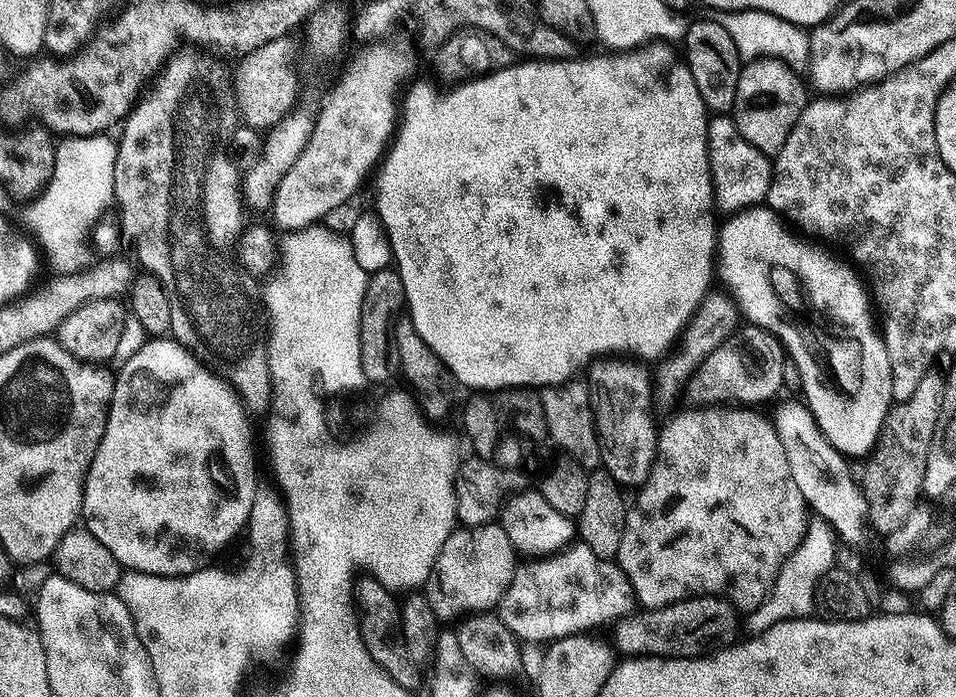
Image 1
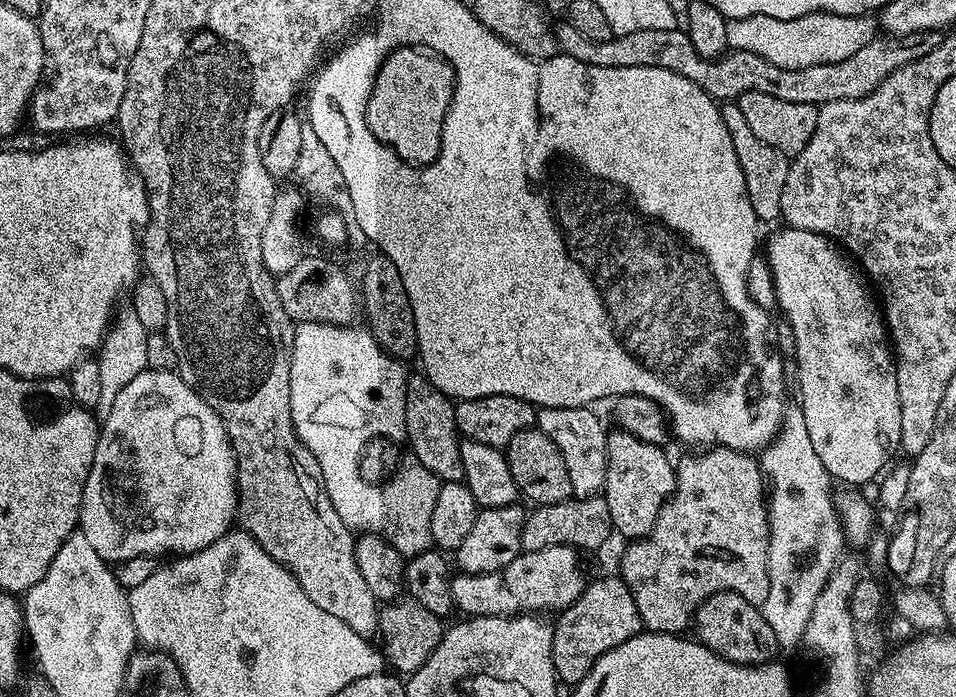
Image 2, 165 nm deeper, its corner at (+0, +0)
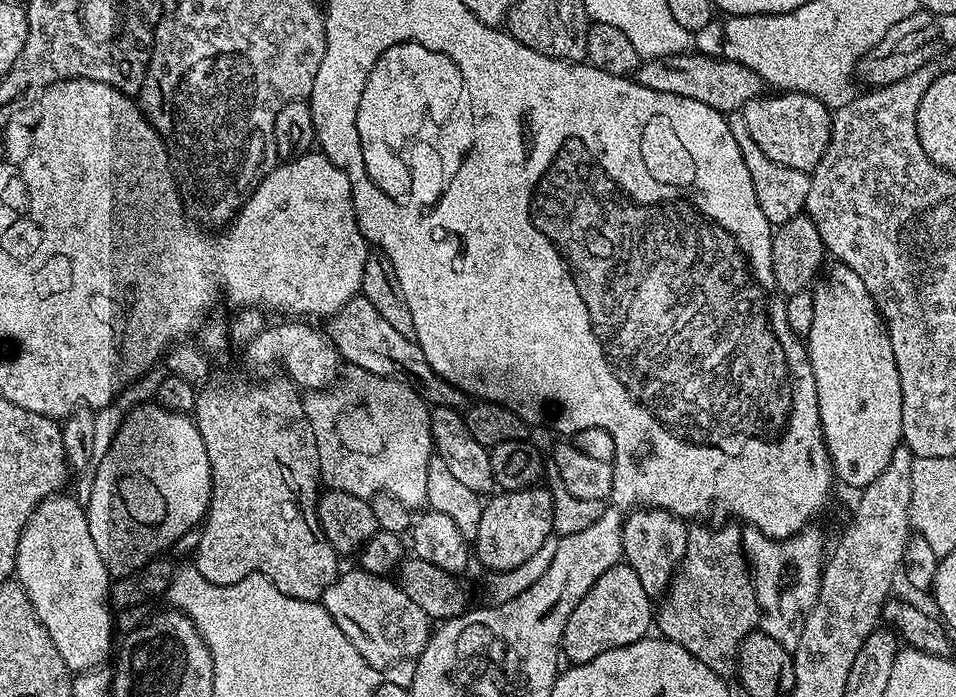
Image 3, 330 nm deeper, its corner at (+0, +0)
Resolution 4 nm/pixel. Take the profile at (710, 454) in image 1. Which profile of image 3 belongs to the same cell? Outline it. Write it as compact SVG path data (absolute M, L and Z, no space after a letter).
M724 524L721 528L689 527L684 561L676 569L676 575L654 612L654 624L657 629L660 627L659 635L663 639L678 642L678 646L698 658L698 662L710 666L710 670L725 678L737 671L740 644L751 632L757 631L760 622L760 607L756 601L750 564L742 555L742 540L740 544L740 532L735 528L737 525L732 524Z

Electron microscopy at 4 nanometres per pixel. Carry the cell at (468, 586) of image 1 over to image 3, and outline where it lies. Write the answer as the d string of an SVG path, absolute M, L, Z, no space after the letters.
M547 487L501 491L496 495L491 497L492 501L484 504L482 522L478 522L478 534L474 541L475 559L477 556L481 566L489 568L489 573L492 574L522 566L522 562L531 558L538 551L538 546L542 546L542 542L546 542L546 538L553 535L552 526L555 521L554 506Z

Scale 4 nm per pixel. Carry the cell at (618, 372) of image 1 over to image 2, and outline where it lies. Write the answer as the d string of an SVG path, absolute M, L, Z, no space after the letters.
M623 430L615 431L608 432L608 465L602 497L610 506L615 531L627 538L639 538L648 534L676 489L676 469L661 445L640 440Z

